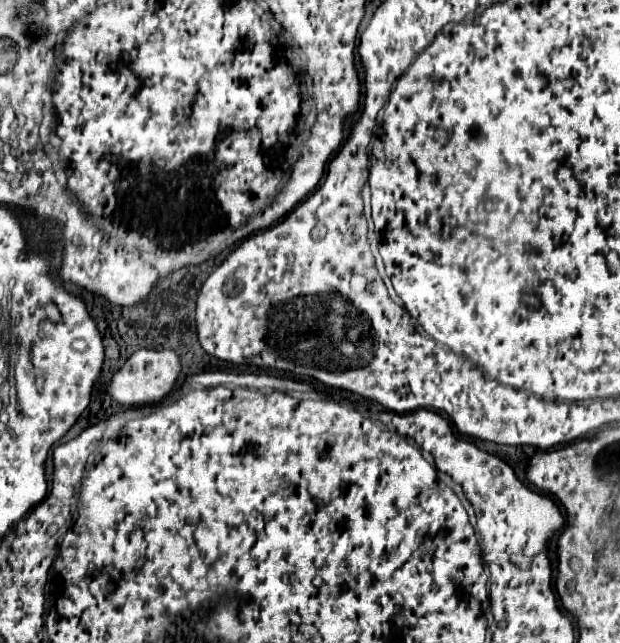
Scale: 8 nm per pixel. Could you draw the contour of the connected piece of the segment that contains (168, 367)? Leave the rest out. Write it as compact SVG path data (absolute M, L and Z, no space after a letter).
M140 349L140 351L132 353L130 359L114 373L114 377L106 385L106 393L112 401L116 401L120 405L126 405L126 407L156 403L172 391L178 373L180 373L180 359L174 351Z

